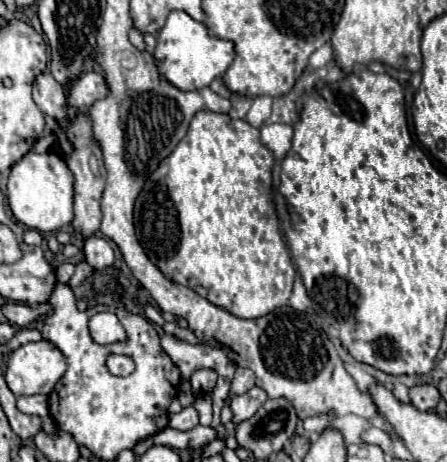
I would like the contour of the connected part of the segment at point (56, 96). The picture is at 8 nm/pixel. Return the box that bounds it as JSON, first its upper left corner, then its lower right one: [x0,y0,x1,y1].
[33,72,73,120]

